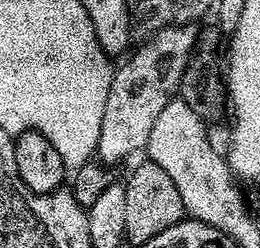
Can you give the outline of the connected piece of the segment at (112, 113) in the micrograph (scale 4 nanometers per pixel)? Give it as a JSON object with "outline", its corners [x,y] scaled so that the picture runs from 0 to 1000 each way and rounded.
{"outline":[[[735,93],[627,109],[573,137],[573,157],[523,210],[512,202],[465,270],[458,258],[435,282],[365,605],[388,661],[462,657],[488,625],[550,593],[558,605],[581,581],[592,504],[608,472],[623,472],[623,440],[638,440],[638,423],[688,371],[692,319],[723,238],[758,202],[750,117]]]}

